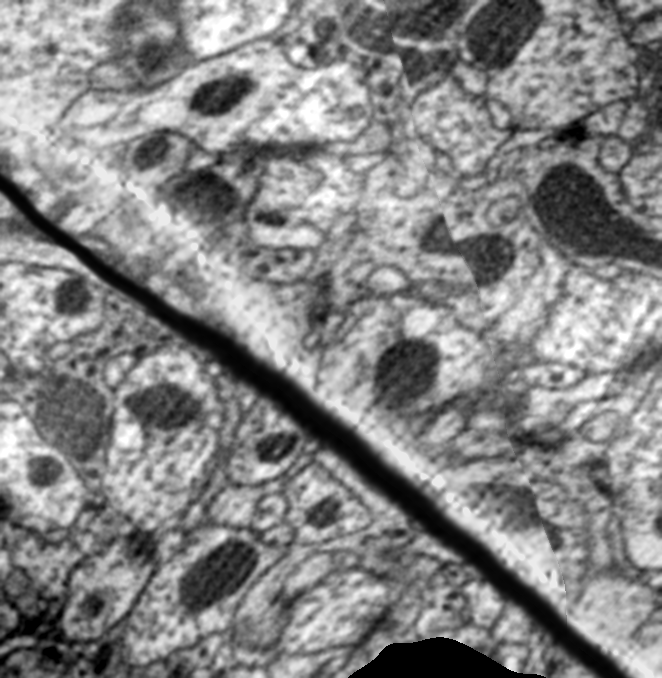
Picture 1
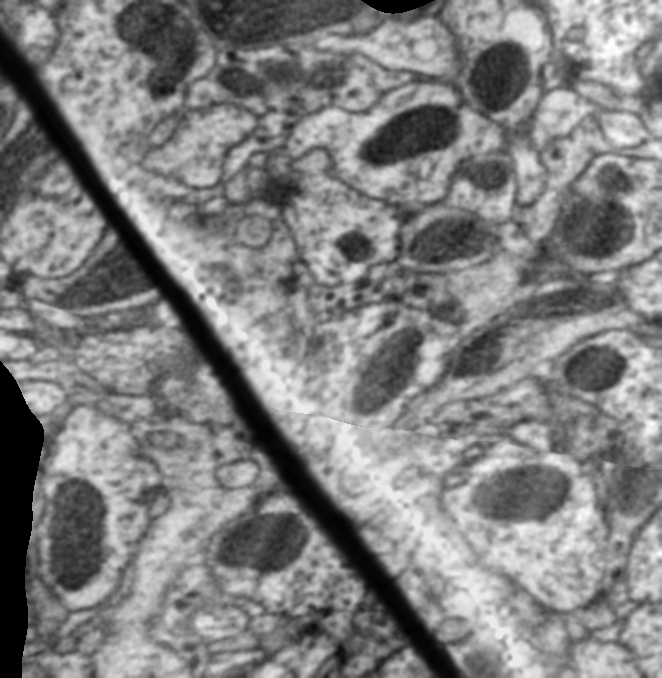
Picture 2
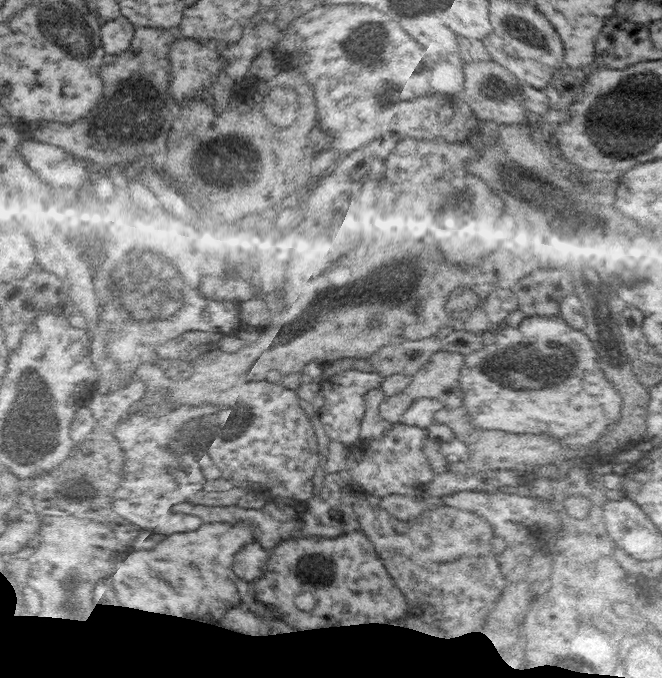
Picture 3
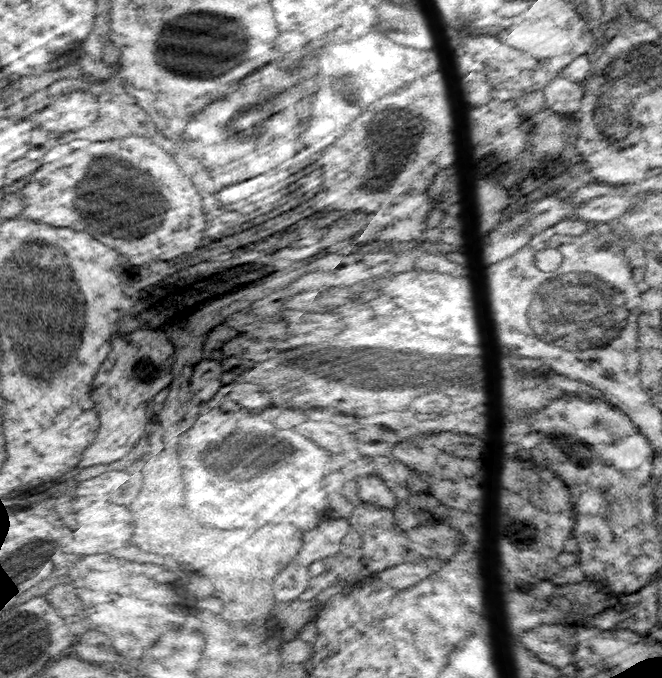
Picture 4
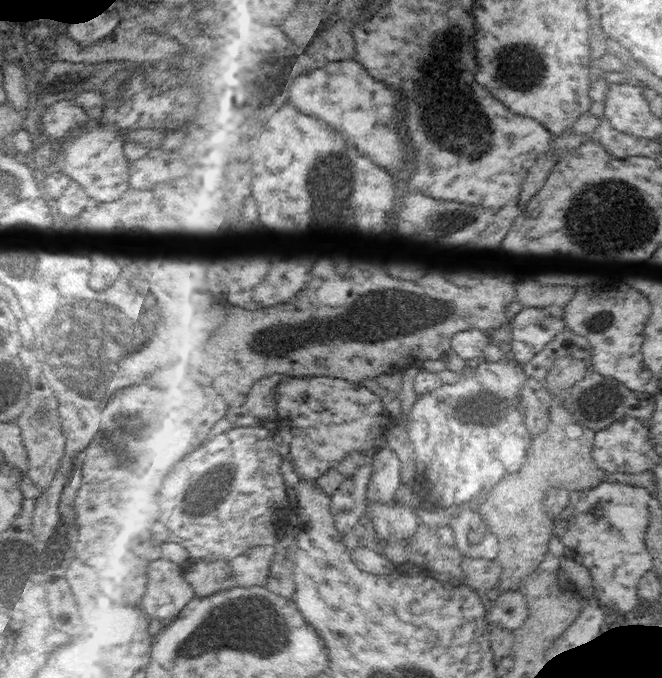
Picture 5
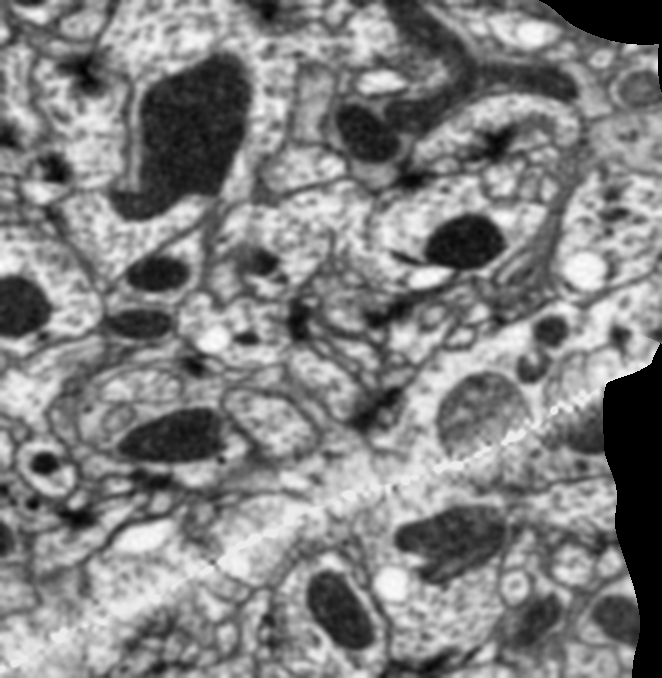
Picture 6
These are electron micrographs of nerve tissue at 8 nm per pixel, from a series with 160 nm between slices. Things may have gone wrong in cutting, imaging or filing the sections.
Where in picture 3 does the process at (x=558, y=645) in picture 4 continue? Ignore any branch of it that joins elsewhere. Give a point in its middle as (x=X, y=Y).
(x=253, y=563)

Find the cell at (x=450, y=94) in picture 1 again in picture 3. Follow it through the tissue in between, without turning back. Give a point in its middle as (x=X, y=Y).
(x=223, y=13)

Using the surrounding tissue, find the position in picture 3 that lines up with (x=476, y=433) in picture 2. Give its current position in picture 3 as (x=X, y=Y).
(x=541, y=310)

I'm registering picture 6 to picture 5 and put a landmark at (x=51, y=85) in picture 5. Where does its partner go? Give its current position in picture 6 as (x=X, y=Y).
(x=558, y=81)

